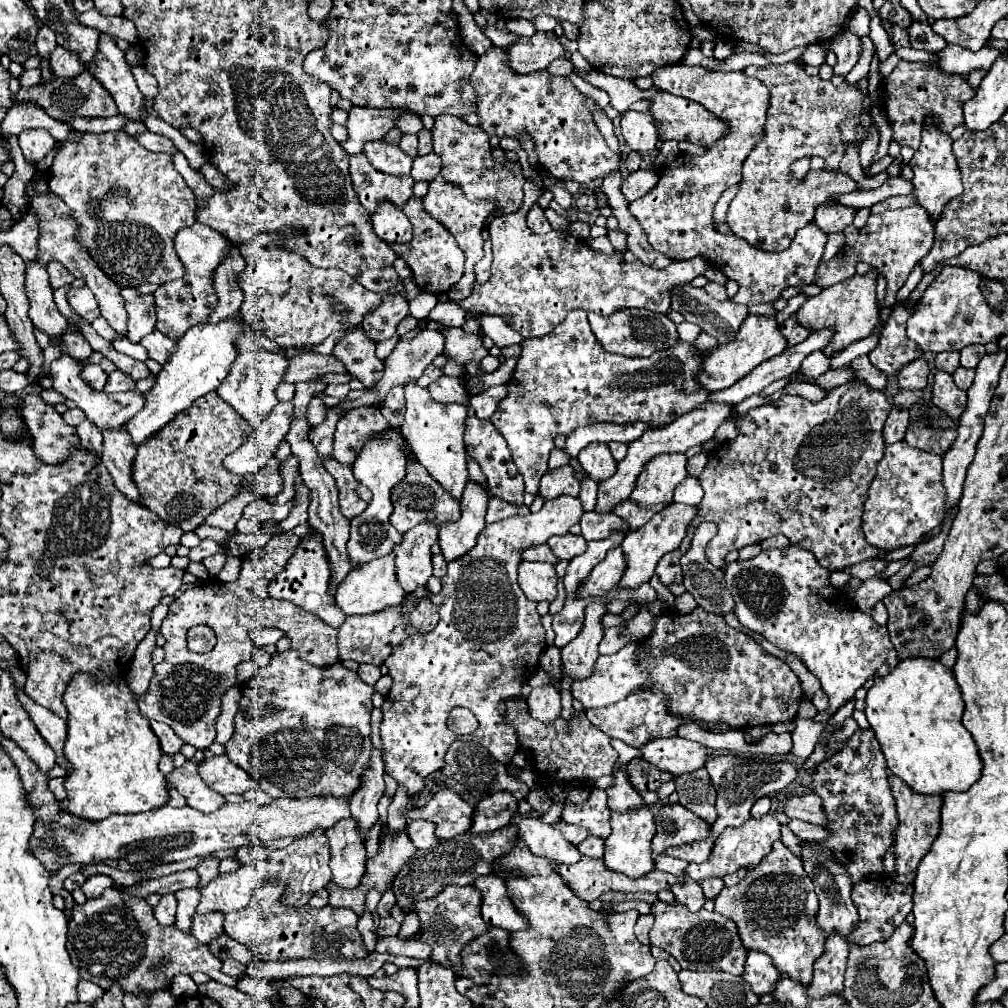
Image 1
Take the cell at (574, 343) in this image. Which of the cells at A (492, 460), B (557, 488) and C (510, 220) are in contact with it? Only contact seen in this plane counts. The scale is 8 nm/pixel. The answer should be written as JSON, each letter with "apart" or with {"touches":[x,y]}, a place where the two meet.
{"A":{"touches":[510,452]},"B":{"touches":[539,481]},"C":{"touches":[556,325]}}

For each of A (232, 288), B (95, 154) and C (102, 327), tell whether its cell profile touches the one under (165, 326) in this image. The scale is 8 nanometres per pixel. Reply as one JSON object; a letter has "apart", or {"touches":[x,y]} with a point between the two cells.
{"A":{"touches":[212,281]},"B":{"touches":[181,263]},"C":"apart"}

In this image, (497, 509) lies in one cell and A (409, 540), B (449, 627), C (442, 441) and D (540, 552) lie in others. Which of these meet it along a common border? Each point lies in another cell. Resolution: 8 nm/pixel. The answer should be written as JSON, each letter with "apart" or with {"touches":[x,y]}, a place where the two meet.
{"A":"apart","B":{"touches":[507,516]},"C":"apart","D":"apart"}

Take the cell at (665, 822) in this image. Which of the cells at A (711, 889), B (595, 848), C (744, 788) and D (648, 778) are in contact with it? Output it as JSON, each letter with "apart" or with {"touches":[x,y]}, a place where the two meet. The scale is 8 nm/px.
{"A":"apart","B":"apart","C":{"touches":[690,843]},"D":"apart"}

